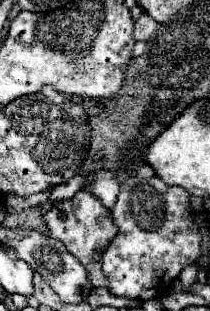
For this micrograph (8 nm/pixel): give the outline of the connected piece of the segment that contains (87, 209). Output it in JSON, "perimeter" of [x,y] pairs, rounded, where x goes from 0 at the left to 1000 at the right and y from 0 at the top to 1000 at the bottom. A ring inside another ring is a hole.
{"perimeter":[[[367,614],[329,646],[271,646],[262,659],[243,659],[243,672],[224,672],[205,685],[205,711],[214,711],[224,736],[233,736],[233,756],[281,768],[300,788],[319,788],[329,814],[357,820],[405,852],[405,865],[433,878],[443,923],[471,923],[471,916],[510,923],[519,916],[500,904],[481,852],[462,839],[443,839],[443,814],[462,801],[490,807],[557,749],[557,730],[548,730],[538,704],[510,698],[510,691],[519,691],[519,678],[424,614]]]}

